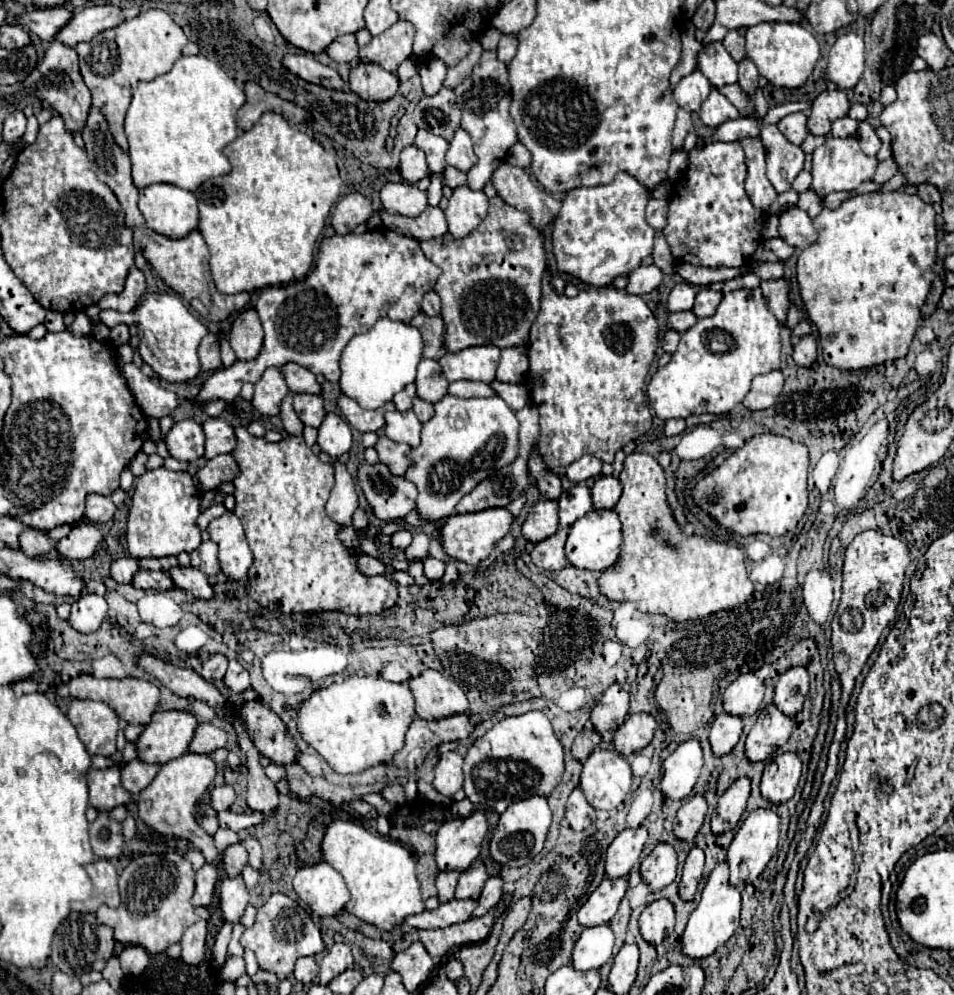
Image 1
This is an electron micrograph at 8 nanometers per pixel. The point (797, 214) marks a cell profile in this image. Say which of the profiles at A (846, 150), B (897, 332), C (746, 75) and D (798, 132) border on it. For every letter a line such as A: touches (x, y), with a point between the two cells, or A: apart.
A: apart
B: touches (816, 232)
C: apart
D: apart

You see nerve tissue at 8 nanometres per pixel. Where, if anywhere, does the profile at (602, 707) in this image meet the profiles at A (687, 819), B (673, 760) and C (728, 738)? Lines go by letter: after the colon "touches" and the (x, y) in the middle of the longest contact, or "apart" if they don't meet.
A: apart
B: apart
C: apart

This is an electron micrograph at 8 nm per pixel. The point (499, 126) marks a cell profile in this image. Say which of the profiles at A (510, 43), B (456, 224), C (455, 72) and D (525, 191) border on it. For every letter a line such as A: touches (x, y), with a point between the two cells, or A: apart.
A: touches (498, 58)
B: touches (472, 189)
C: touches (470, 71)
D: touches (495, 170)

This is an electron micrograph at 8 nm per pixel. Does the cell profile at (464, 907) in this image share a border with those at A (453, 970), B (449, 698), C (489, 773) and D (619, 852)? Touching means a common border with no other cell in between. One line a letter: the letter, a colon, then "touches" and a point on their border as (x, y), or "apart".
A: apart
B: apart
C: apart
D: apart

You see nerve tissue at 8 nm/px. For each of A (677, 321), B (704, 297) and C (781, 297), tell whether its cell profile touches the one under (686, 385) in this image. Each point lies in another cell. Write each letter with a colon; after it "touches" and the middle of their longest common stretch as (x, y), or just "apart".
A: touches (690, 327)
B: touches (714, 311)
C: touches (768, 307)

